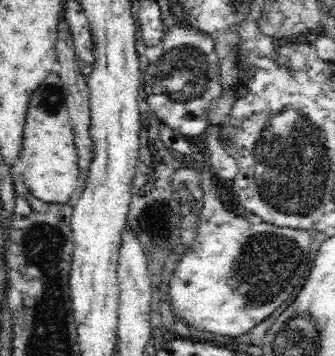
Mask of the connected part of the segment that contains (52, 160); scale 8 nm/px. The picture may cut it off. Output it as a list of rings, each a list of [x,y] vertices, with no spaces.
[[[51,72],[33,92],[24,126],[20,157],[26,168],[23,180],[35,198],[48,203],[67,203],[78,188],[83,188],[78,171],[74,132],[65,101],[64,82]]]

